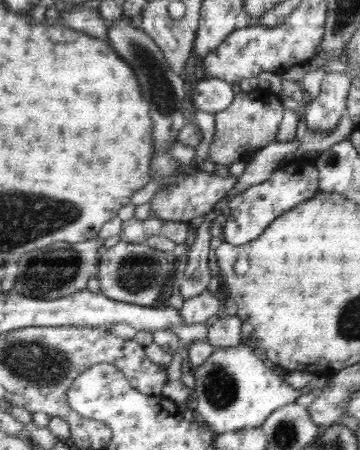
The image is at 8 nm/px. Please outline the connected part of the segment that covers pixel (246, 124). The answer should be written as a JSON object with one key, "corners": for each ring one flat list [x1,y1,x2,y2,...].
{"corners":[[260,86,251,92,236,94,232,104,215,112,215,133,209,146,210,160,214,164,222,164,227,168,236,161,246,160,254,150,268,146,276,140,280,123,283,119,284,107,282,97]]}

